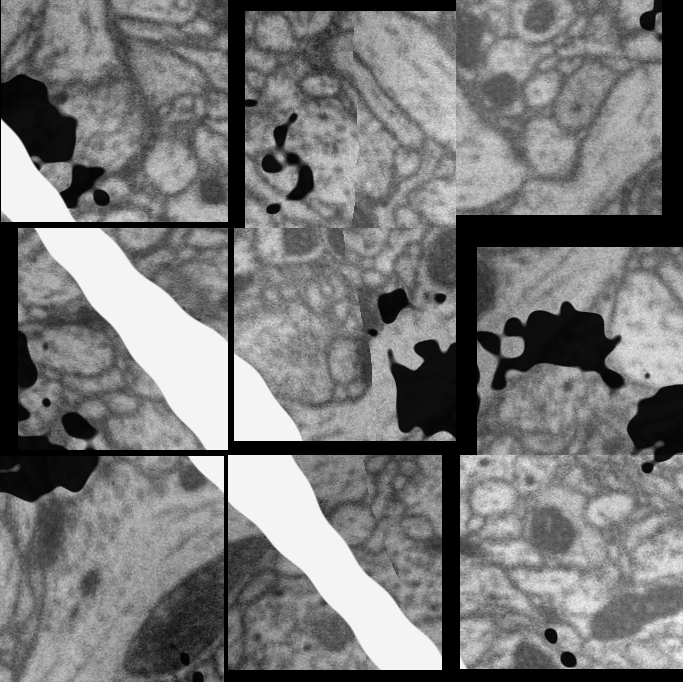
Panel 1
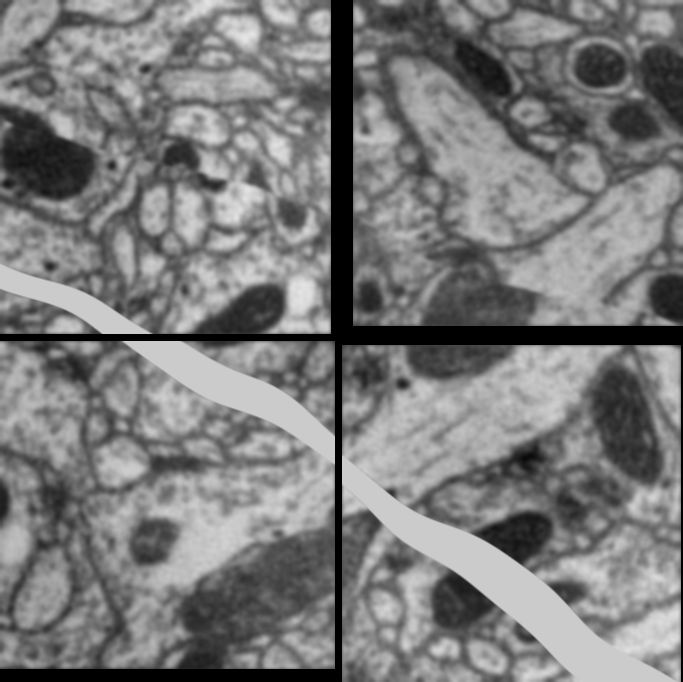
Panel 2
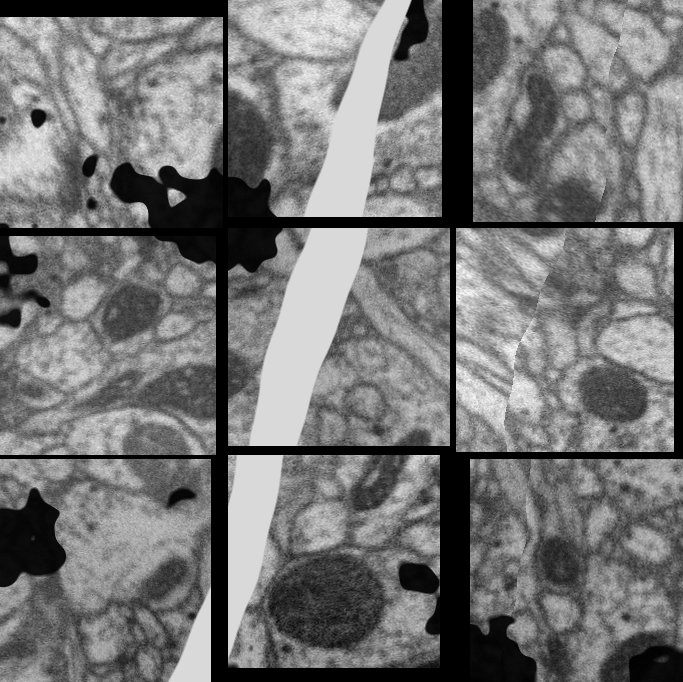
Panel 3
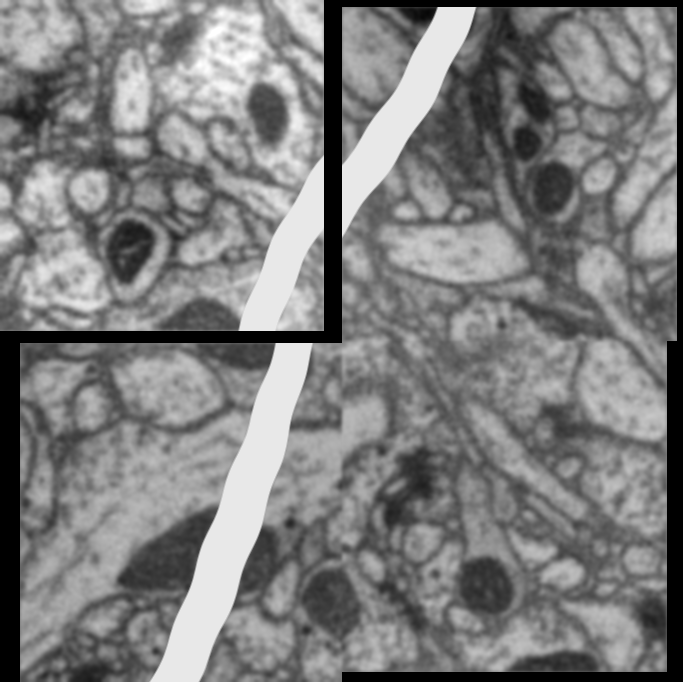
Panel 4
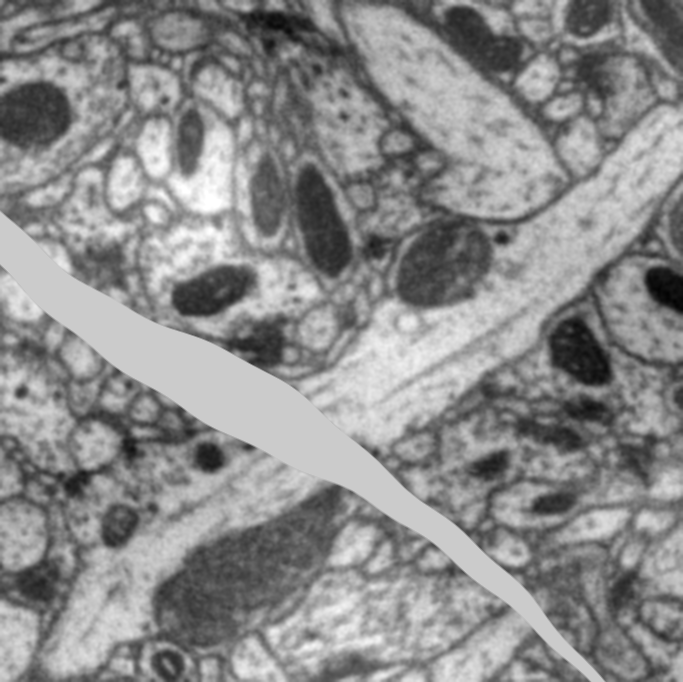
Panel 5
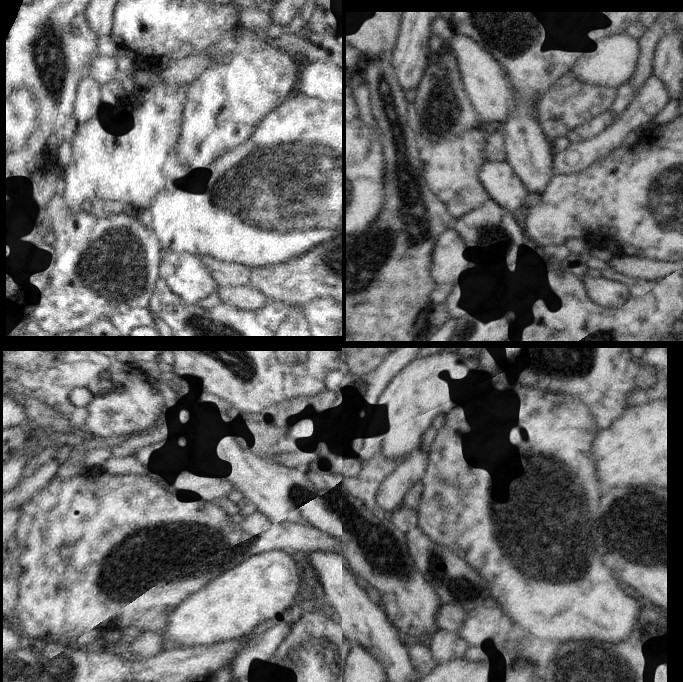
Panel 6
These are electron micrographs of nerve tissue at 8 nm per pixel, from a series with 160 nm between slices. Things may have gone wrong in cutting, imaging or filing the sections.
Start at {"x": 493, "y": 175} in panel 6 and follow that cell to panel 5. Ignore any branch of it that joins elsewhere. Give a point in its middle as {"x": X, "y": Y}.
{"x": 125, "y": 184}

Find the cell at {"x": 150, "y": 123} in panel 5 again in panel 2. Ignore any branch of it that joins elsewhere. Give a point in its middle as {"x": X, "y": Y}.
{"x": 191, "y": 216}

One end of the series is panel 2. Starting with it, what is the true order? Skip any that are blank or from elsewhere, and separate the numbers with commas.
2, 5, 1, 4, 3, 6

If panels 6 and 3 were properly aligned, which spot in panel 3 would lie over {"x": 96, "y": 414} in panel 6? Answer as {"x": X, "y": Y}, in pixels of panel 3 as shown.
{"x": 545, "y": 523}

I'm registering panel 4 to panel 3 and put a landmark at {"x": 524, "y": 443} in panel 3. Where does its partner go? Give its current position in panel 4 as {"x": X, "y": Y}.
{"x": 489, "y": 480}

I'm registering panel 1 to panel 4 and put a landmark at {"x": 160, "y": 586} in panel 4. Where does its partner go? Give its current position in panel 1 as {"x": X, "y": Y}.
{"x": 159, "y": 664}

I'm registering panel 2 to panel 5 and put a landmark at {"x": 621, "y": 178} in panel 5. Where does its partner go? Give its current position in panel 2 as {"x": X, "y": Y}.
{"x": 627, "y": 201}

